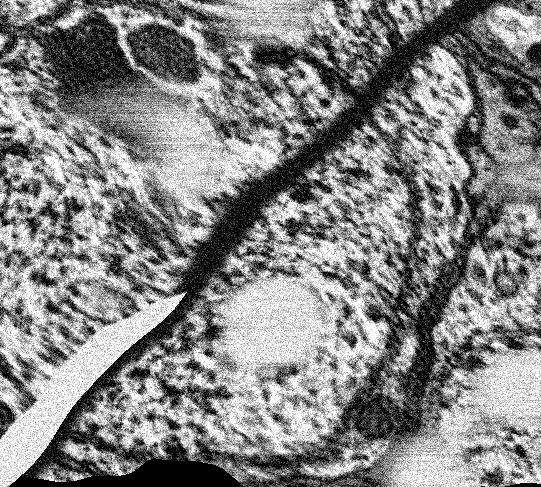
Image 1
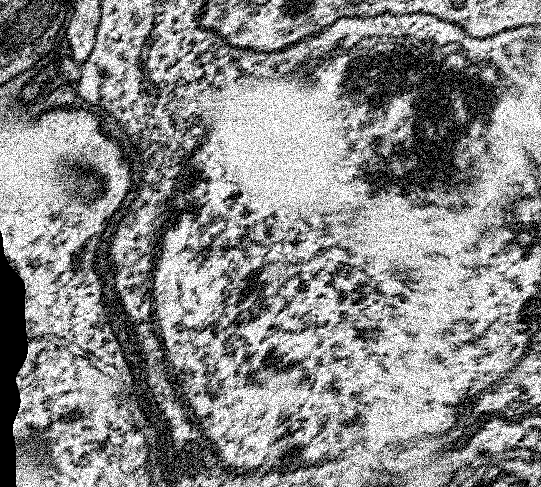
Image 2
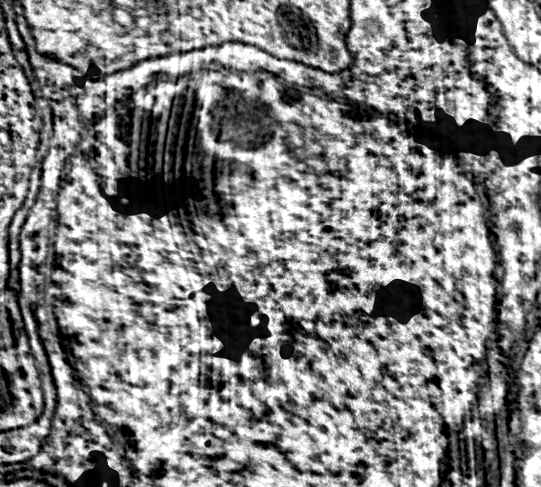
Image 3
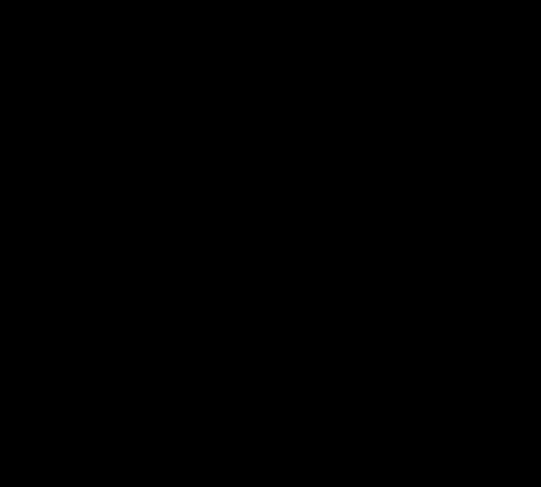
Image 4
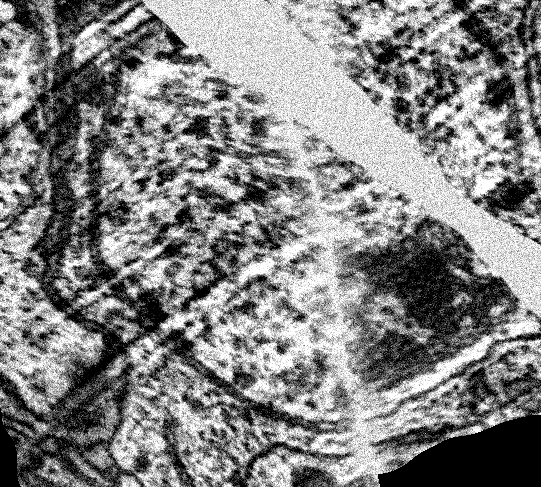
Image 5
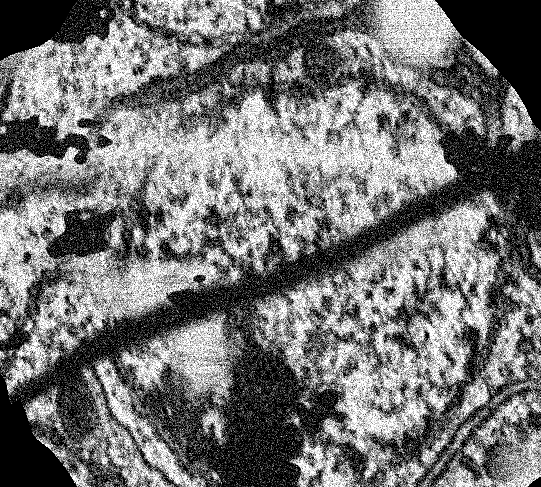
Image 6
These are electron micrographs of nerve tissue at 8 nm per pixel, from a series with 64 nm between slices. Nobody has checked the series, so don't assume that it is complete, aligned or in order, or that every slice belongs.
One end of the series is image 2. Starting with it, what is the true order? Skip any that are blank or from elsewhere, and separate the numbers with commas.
2, 5, 6, 3, 1

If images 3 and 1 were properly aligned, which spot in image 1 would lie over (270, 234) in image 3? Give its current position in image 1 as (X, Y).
(214, 200)

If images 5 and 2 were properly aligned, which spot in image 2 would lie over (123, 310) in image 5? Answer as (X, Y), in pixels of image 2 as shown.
(152, 209)

